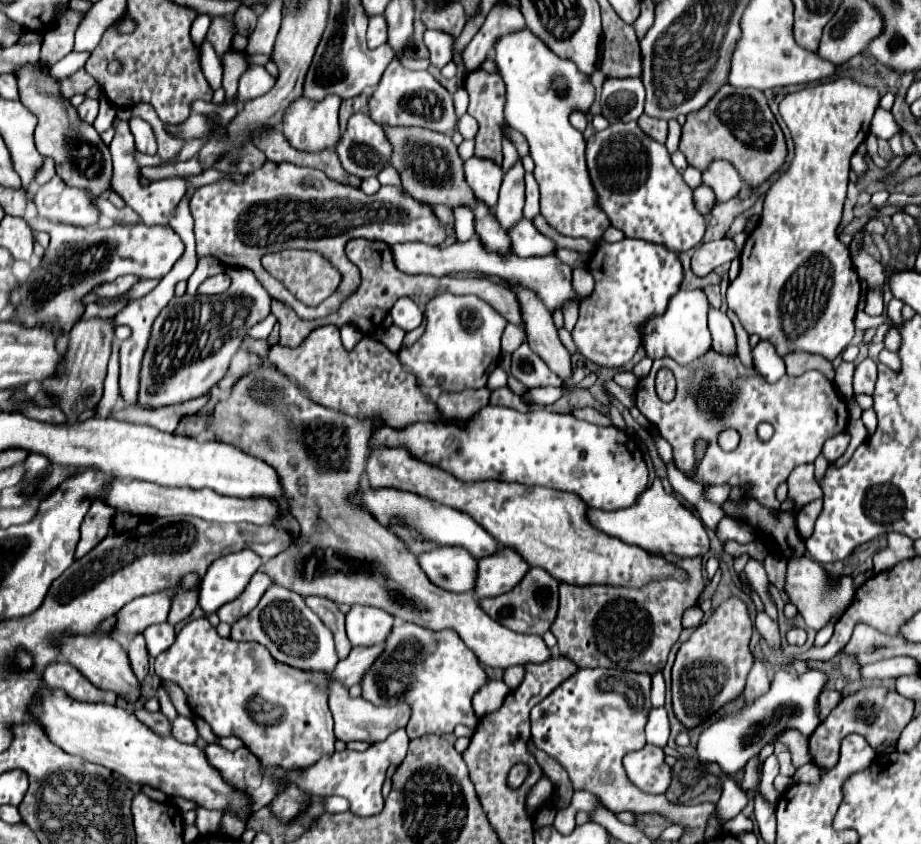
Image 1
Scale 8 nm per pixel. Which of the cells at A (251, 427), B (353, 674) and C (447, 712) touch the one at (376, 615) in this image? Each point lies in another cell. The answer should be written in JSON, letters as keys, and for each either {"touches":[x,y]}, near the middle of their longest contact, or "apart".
{"A":{"touches":[378,608]},"B":{"touches":[368,646]},"C":{"touches":[389,632]}}

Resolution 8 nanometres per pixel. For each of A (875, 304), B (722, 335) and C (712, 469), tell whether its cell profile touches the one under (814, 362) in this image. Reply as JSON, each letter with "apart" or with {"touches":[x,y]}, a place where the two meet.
{"A":"apart","B":"apart","C":{"touches":[808,371]}}

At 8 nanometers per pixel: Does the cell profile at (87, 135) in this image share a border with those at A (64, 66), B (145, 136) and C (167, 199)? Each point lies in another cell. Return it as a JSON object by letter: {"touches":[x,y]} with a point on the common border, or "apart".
{"A":{"touches":[53,76]},"B":"apart","C":{"touches":[112,167]}}

